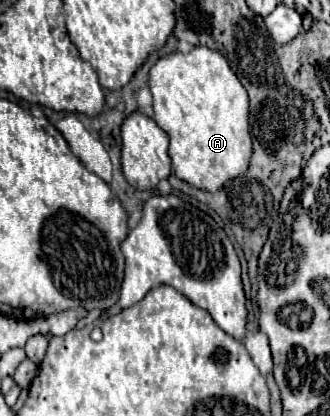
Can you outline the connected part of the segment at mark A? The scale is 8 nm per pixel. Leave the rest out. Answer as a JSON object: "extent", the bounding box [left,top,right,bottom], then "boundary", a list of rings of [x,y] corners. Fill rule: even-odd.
{"extent":[150,47,252,193],"boundary":[[[194,47],[190,53],[170,53],[156,61],[150,71],[150,91],[154,97],[154,121],[170,137],[170,157],[174,175],[188,185],[214,193],[228,181],[244,175],[252,157],[252,137],[248,121],[248,93],[230,69],[228,61],[208,47]]]}

